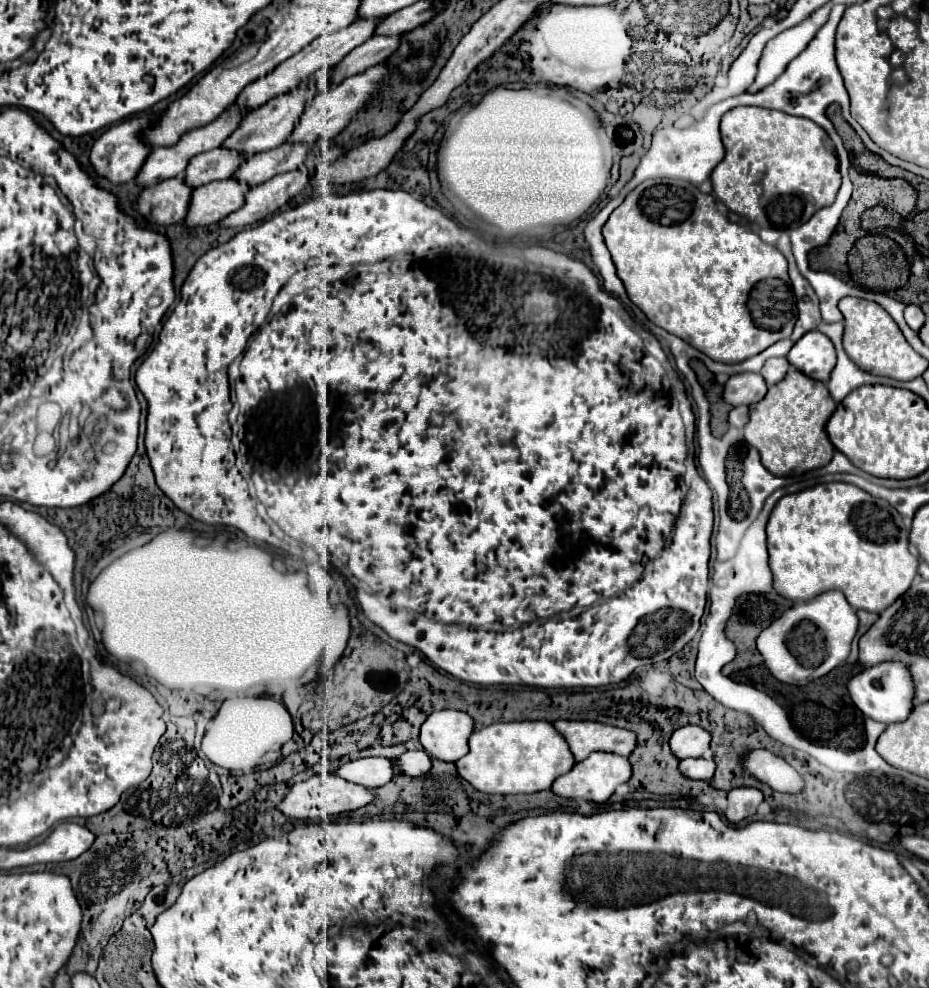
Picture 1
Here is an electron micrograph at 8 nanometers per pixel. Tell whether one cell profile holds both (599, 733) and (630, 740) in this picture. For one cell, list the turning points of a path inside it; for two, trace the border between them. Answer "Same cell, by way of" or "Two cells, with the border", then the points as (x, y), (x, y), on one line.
Same cell, by way of (629, 739)

